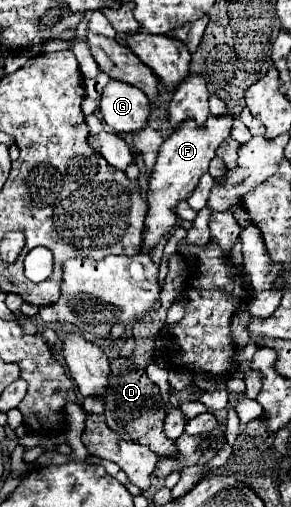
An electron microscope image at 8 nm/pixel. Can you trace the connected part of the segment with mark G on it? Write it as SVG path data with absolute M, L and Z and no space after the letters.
M110 79L100 97L100 113L112 131L134 133L146 125L150 101L138 87Z

